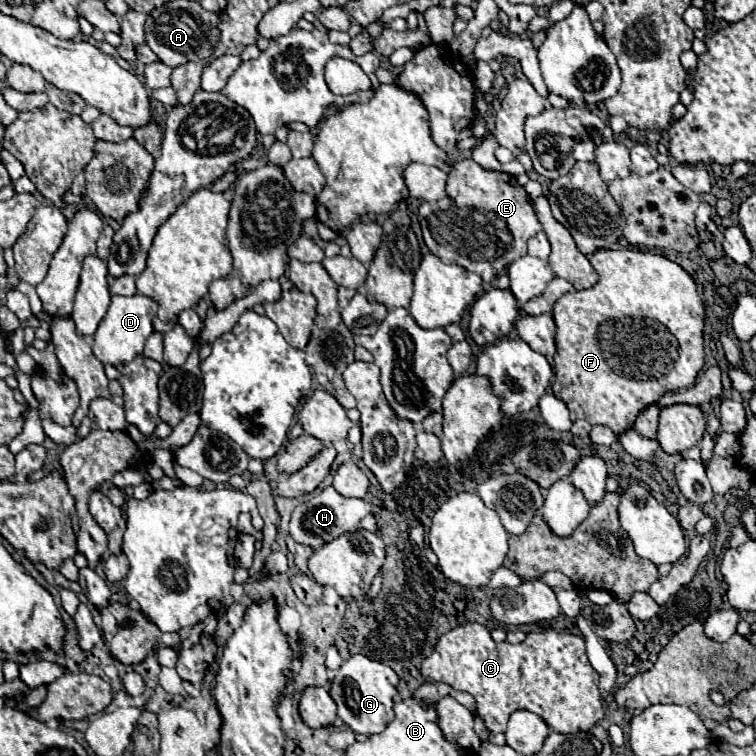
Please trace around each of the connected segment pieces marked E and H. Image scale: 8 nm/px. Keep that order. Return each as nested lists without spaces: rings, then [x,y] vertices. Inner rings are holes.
[[[463,159],[447,173],[447,195],[431,203],[439,217],[439,235],[459,253],[469,259],[471,271],[483,281],[493,283],[505,273],[509,263],[527,255],[527,239],[543,231],[533,203],[517,183],[517,179],[503,171],[487,171],[473,159]]]
[[[327,487],[319,495],[315,495],[313,499],[299,503],[295,507],[291,521],[289,521],[289,533],[297,543],[309,545],[311,549],[317,549],[317,547],[333,541],[335,537],[339,537],[347,531],[355,531],[359,527],[359,521],[367,515],[371,515],[371,505],[365,499],[343,497],[333,487]]]

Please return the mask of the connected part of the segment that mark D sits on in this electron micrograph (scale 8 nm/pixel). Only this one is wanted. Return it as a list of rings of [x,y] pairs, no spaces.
[[[135,293],[131,297],[123,295],[113,295],[109,311],[105,313],[105,319],[101,319],[97,331],[95,331],[95,345],[93,353],[101,363],[109,365],[119,365],[119,363],[129,363],[133,357],[143,353],[147,337],[153,333],[151,319],[157,315],[157,303],[149,299],[147,295]]]

